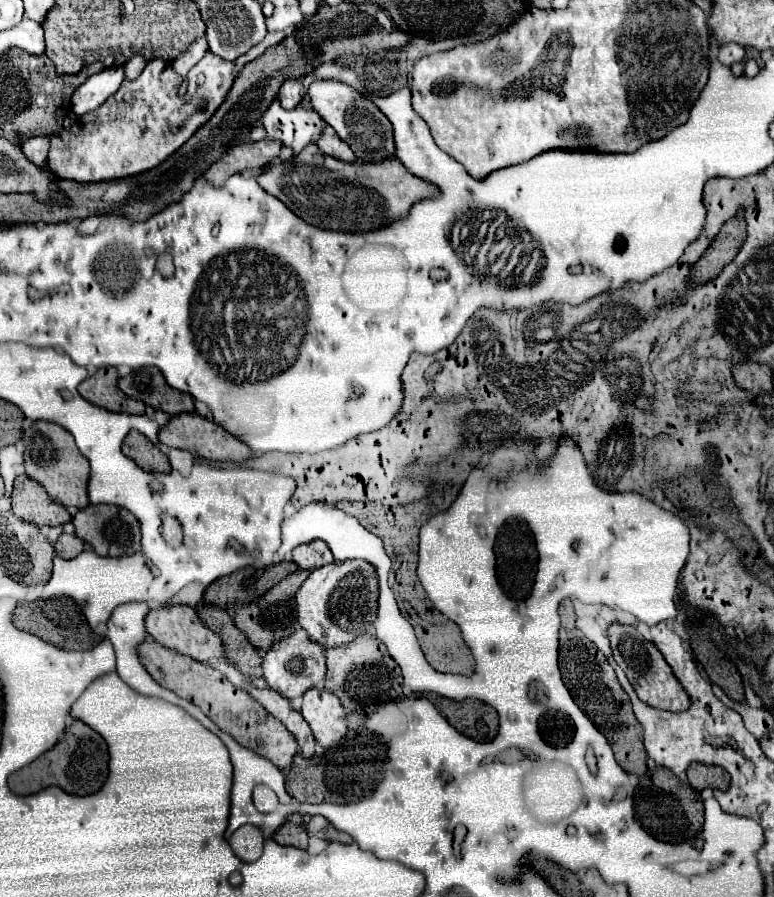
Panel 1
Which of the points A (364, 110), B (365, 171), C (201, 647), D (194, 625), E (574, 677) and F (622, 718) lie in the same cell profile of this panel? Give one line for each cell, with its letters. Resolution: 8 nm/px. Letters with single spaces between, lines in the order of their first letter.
A
B
C D
E F

